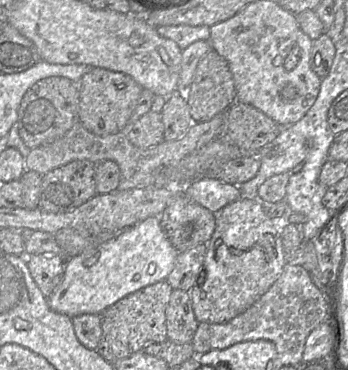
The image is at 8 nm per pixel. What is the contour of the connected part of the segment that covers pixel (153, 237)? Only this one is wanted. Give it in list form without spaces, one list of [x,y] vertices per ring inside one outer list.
[[[159,217],[147,218],[94,248],[66,259],[61,283],[47,298],[50,308],[70,318],[101,314],[120,299],[166,278],[177,250],[167,238]]]

